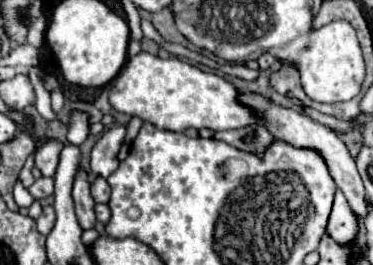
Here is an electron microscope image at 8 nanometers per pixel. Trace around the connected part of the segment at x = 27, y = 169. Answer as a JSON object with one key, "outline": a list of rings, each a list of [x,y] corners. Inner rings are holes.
{"outline":[[[33,152],[26,160],[22,170],[19,174],[19,180],[22,182],[24,187],[29,188],[35,181],[35,178],[32,175],[32,169],[35,167],[34,164],[34,155],[35,152]]]}

